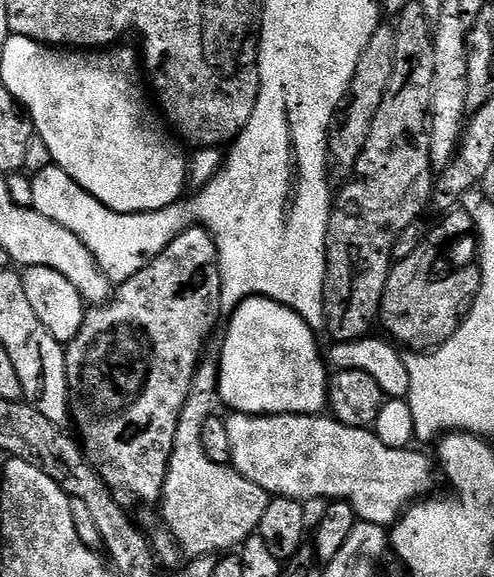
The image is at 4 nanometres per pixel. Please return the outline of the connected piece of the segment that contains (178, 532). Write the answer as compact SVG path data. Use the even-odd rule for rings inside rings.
M209 358L202 359L197 366L197 373L193 379L191 390L187 394L187 402L183 402L183 414L179 416L179 426L175 430L175 446L171 454L171 462L167 466L167 478L163 486L163 494L159 501L159 509L161 508L161 516L165 519L164 527L173 535L173 540L177 543L178 548L186 557L192 558L194 556L217 556L218 554L229 554L234 550L240 549L241 545L245 543L248 536L254 535L255 530L260 529L263 522L263 514L267 514L267 506L270 502L270 495L263 490L263 486L255 486L255 482L251 482L247 478L243 478L243 474L239 474L237 469L229 464L220 464L219 462L211 462L211 458L207 458L207 453L203 451L203 422L207 422L207 418L215 415L219 408L219 364L216 359L209 360Z

